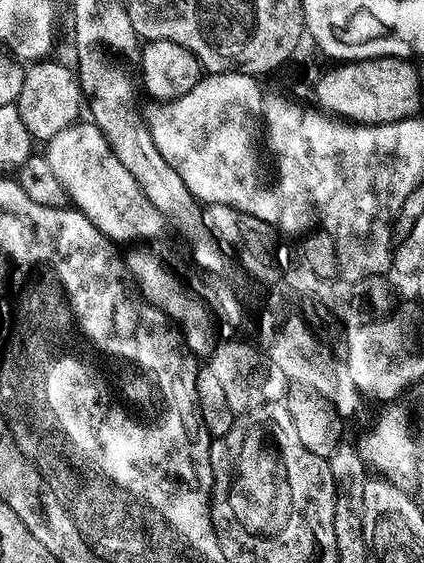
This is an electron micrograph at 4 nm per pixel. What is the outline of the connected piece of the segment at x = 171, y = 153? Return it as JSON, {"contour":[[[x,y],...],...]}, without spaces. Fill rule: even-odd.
{"contour":[[[239,71],[229,74],[205,74],[200,77],[199,82],[195,84],[185,96],[175,99],[174,102],[164,102],[154,105],[156,107],[150,113],[147,112],[145,117],[147,119],[147,125],[151,130],[154,143],[157,148],[160,149],[161,156],[176,169],[178,176],[181,180],[185,181],[186,187],[189,188],[190,194],[193,195],[195,199],[204,205],[209,203],[229,204],[230,207],[235,207],[239,211],[245,212],[247,215],[253,215],[255,219],[266,222],[271,226],[278,223],[281,206],[279,203],[273,202],[275,198],[274,191],[272,190],[272,187],[270,190],[266,180],[263,179],[259,140],[261,144],[263,136],[263,117],[265,114],[265,97],[263,98],[263,92],[258,82],[260,81],[254,75],[242,74]]]}

